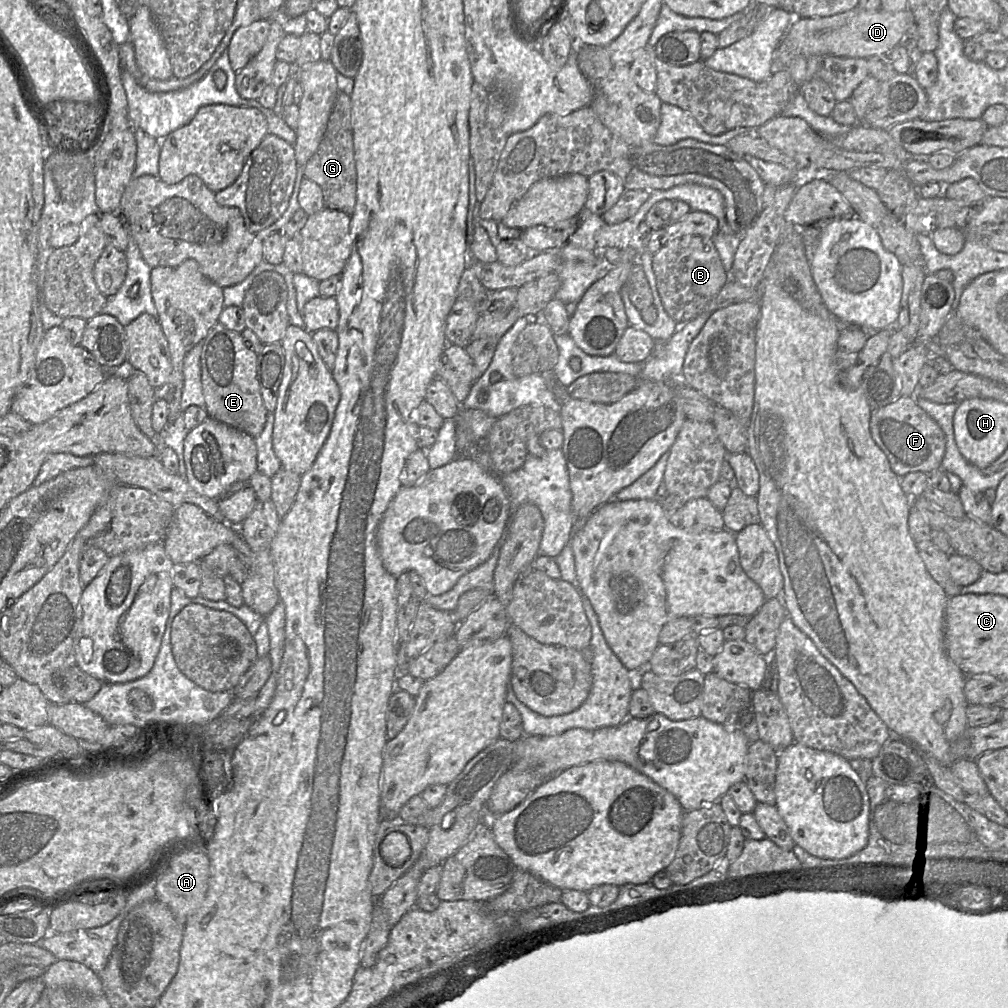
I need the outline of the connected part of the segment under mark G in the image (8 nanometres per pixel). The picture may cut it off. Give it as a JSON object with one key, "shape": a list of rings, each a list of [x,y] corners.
{"shape":[[[338,91],[325,133],[316,152],[303,167],[302,173],[304,177],[320,186],[325,207],[349,215],[353,213],[356,204],[357,175],[351,126],[351,100],[346,93]]]}

